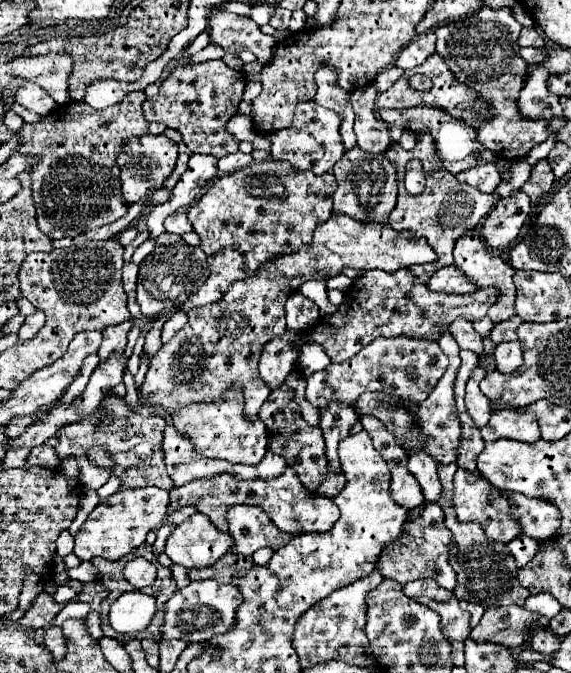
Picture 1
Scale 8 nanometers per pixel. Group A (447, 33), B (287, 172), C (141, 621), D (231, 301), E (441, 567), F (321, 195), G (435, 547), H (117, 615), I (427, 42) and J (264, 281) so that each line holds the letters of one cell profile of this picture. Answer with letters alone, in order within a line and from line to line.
A
B F
C H
D J
E G
I

